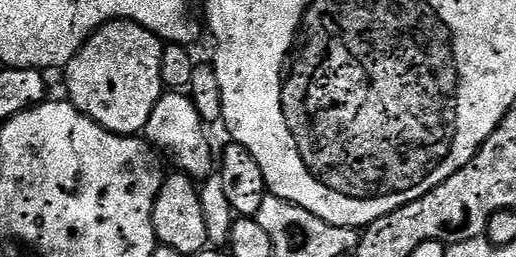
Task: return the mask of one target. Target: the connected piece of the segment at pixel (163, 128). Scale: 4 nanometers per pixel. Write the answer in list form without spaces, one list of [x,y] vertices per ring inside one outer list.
[[[179,90],[166,91],[153,108],[149,122],[144,128],[146,139],[165,156],[171,158],[176,171],[190,176],[196,182],[203,182],[214,173],[213,152],[207,138],[207,126],[197,114],[190,95]]]

